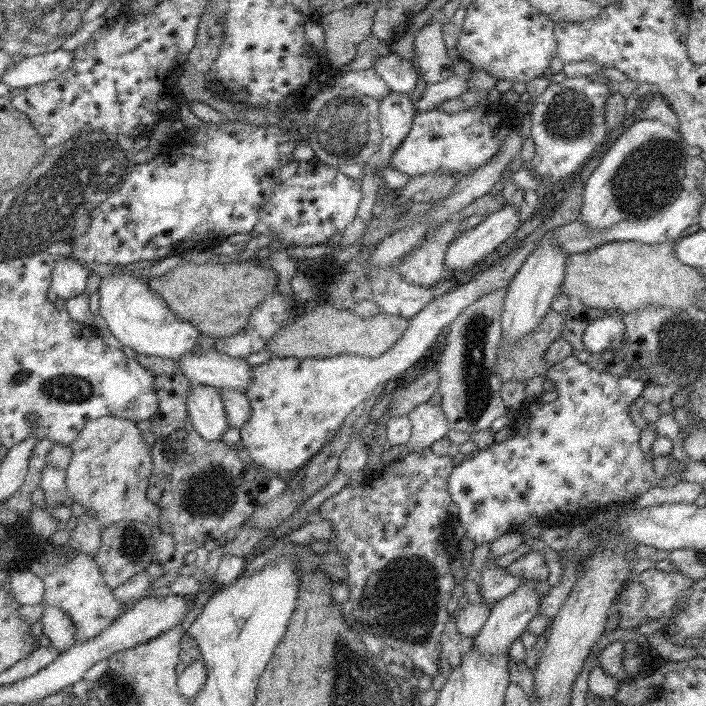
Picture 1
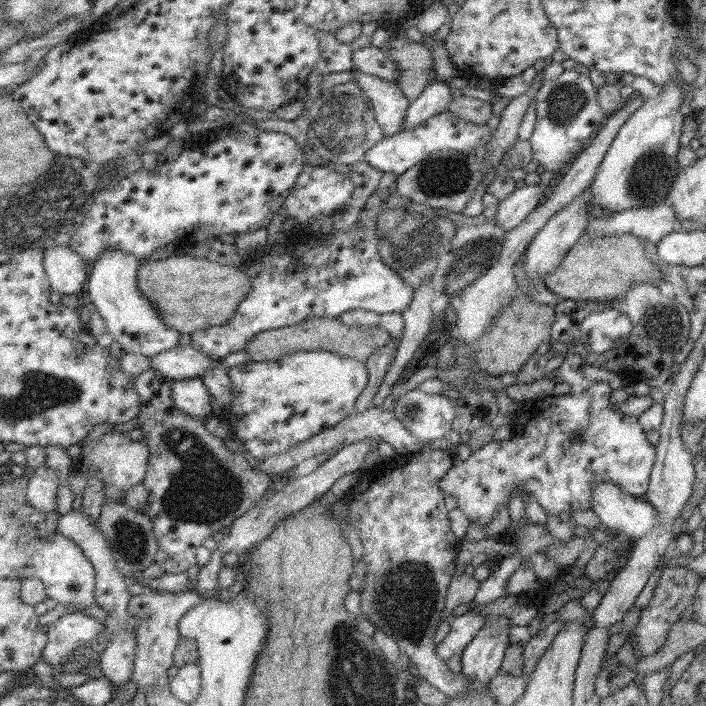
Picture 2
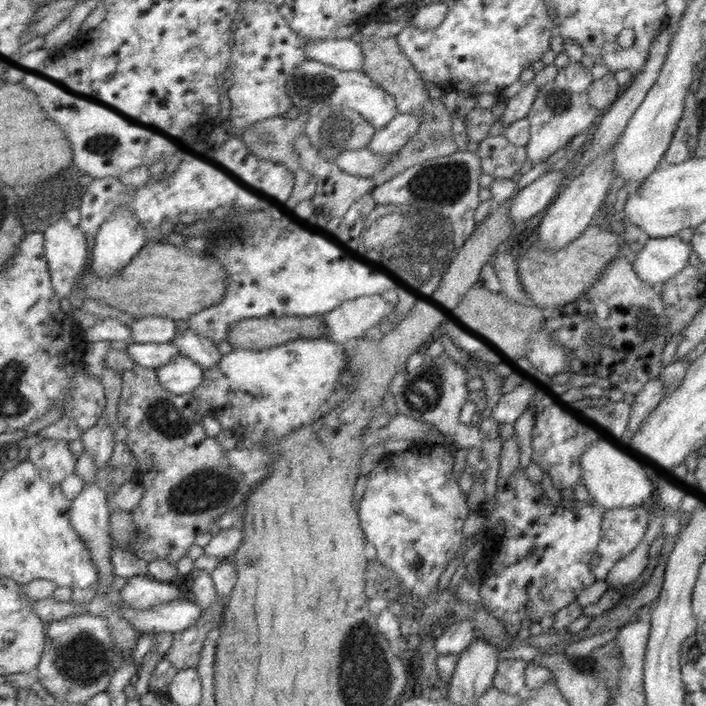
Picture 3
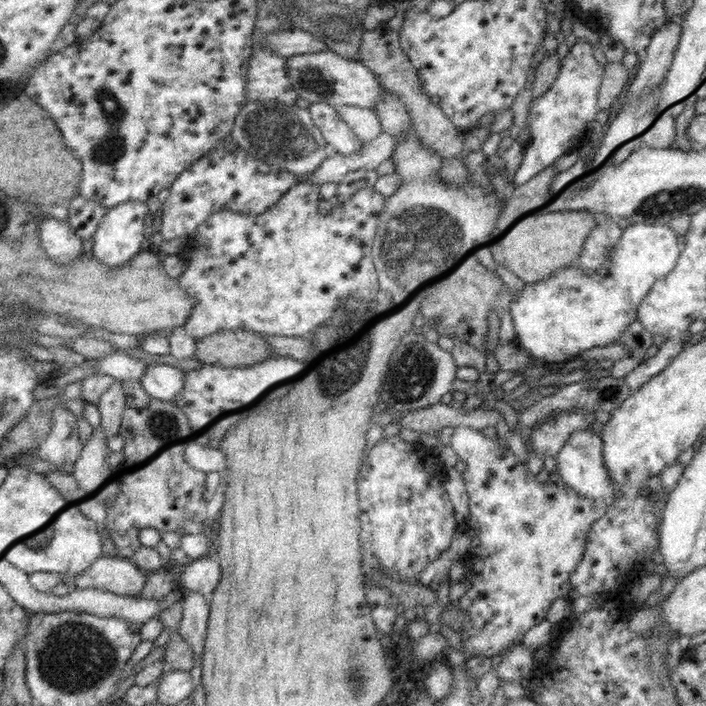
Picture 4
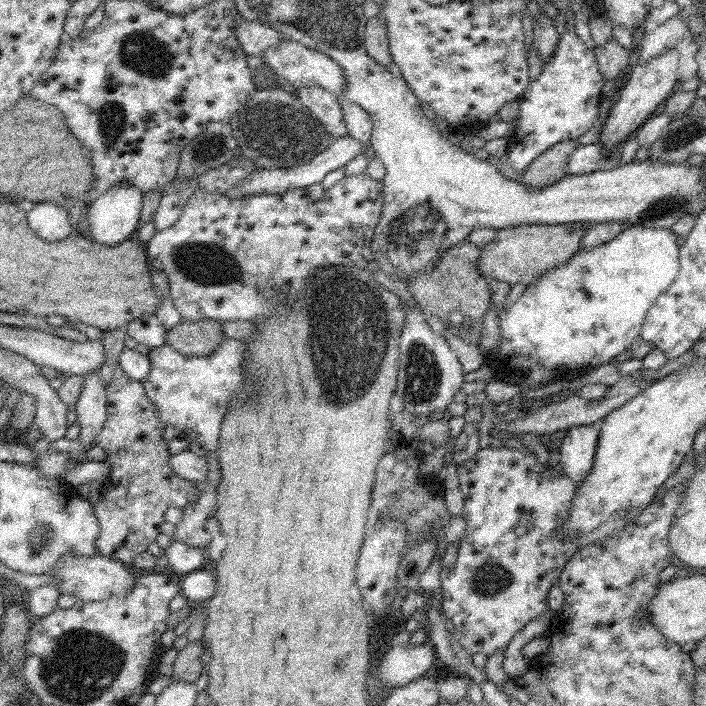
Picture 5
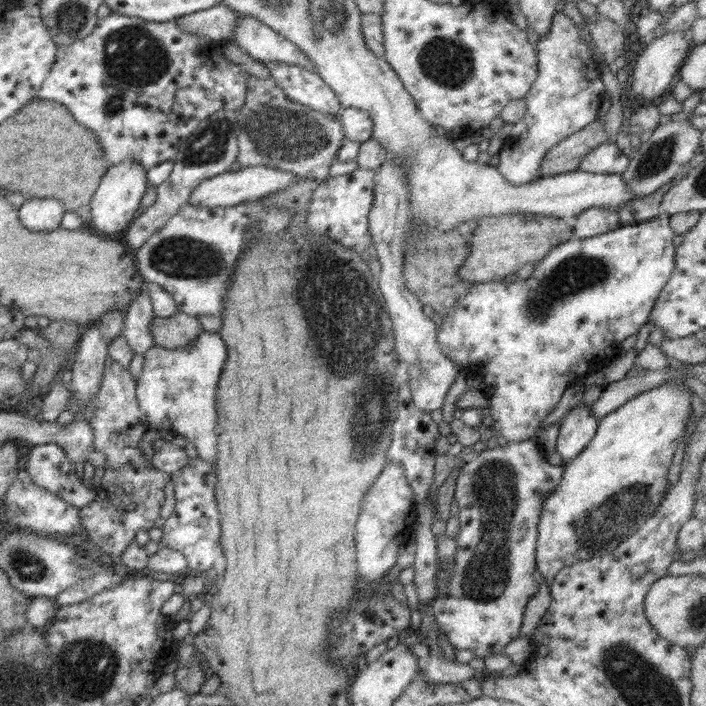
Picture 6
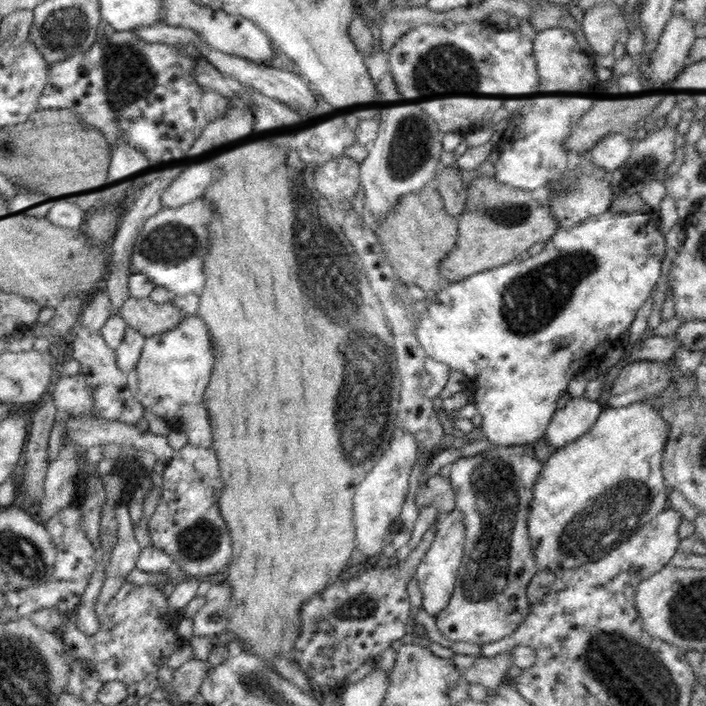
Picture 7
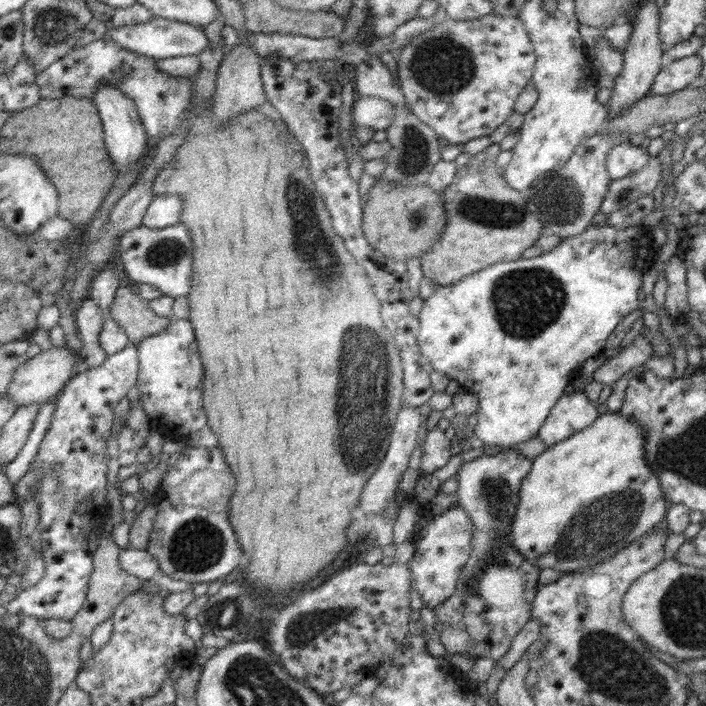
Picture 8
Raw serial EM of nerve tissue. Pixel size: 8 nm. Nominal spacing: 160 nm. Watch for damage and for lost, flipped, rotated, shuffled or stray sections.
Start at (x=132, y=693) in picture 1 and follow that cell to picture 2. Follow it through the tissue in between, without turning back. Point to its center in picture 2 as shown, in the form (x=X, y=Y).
(x=158, y=613)

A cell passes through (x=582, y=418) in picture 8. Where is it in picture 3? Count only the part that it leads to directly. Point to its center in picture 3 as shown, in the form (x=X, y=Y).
(x=610, y=473)

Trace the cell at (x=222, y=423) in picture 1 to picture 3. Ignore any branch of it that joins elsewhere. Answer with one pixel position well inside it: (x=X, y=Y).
(x=178, y=375)

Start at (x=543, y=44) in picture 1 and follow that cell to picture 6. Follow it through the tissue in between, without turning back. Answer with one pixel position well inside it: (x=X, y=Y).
(x=461, y=65)

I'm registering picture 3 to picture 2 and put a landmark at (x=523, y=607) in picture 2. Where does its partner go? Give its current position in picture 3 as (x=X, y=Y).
(x=528, y=600)

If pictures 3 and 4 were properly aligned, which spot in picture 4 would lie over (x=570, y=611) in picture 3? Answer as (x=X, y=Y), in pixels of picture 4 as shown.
(x=563, y=615)

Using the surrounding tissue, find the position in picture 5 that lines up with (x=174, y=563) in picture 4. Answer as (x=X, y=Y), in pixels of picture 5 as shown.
(x=180, y=572)

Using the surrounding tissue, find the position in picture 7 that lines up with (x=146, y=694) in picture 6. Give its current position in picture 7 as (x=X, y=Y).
(x=146, y=692)

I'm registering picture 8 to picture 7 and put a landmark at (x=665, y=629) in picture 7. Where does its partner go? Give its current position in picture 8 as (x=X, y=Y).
(x=666, y=632)

